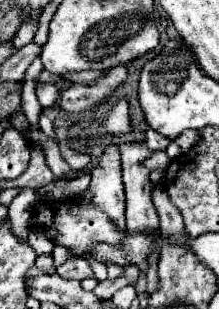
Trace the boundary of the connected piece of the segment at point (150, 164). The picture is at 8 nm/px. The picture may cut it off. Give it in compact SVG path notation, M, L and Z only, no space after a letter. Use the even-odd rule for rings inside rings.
M155 151L155 153L153 153L151 157L147 157L141 165L147 167L149 171L153 171L153 169L165 169L169 163L171 163L171 159L167 157L165 151Z

